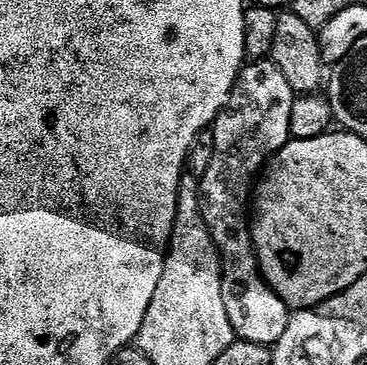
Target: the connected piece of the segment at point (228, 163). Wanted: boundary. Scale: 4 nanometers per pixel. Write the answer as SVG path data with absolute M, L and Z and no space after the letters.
M271 60L249 62L241 67L221 115L212 124L215 156L211 168L201 179L201 211L203 220L215 240L221 257L223 304L227 304L227 320L240 341L276 346L287 332L291 311L275 291L267 285L257 262L251 229L251 195L255 179L263 167L291 141L291 104L295 95L283 72Z

